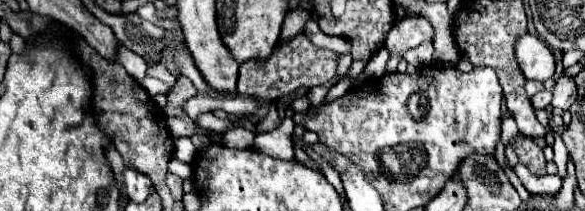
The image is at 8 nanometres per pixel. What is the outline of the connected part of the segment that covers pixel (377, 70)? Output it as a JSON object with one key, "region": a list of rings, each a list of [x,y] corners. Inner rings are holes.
{"region":[[[383,46],[383,48],[377,50],[375,56],[371,56],[371,60],[367,62],[367,66],[365,66],[365,74],[375,76],[375,78],[383,76],[383,74],[385,74],[385,68],[387,68],[387,60],[389,60],[389,48]]]}

